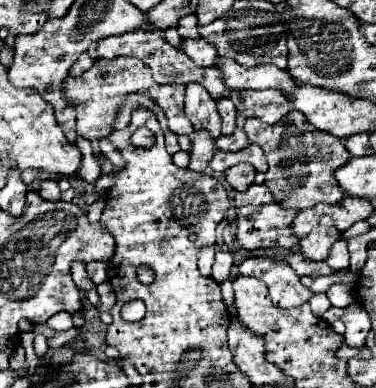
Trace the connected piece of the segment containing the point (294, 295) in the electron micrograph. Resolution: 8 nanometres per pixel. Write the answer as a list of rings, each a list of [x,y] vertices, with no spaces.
[[[249,257],[239,265],[239,271],[241,275],[253,275],[261,279],[269,287],[269,295],[277,307],[285,307],[285,309],[299,307],[307,303],[309,297],[313,295],[299,281],[295,271],[283,261],[275,261],[267,257]]]

